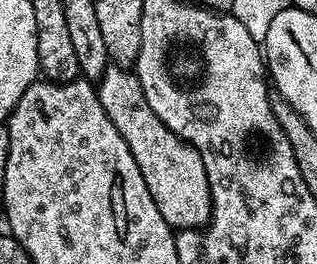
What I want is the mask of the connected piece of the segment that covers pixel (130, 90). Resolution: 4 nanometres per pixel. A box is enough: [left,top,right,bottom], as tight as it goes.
[97,64,211,231]

